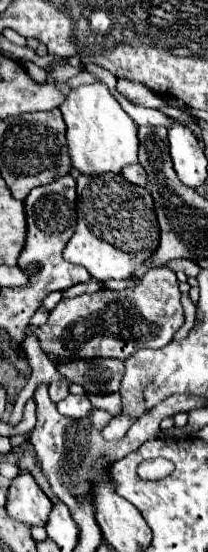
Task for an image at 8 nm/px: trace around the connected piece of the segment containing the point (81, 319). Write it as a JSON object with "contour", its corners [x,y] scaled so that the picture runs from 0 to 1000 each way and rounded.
{"contour":[[[721,486],[683,504],[663,504],[654,518],[606,525],[471,525],[452,533],[394,533],[365,540],[298,540],[269,558],[240,565],[221,587],[135,591],[125,605],[183,612],[192,630],[231,641],[250,656],[279,652],[385,652],[385,649],[567,649],[606,652],[673,630],[779,630],[798,627],[856,594],[885,587],[885,558],[875,558],[875,529],[856,522],[856,504],[817,486]]]}

